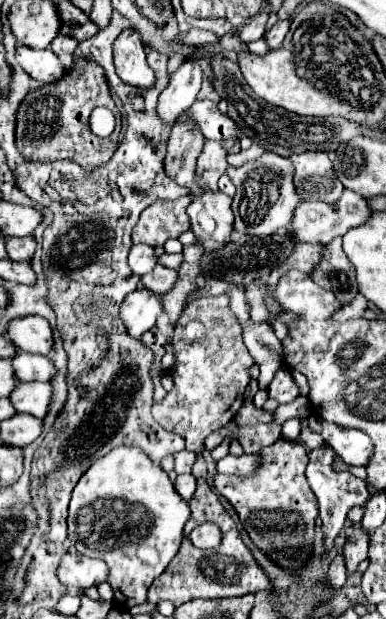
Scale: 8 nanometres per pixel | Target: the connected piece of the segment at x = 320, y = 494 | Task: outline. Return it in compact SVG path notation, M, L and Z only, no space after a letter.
M322 445L314 451L310 451L310 461L306 467L306 477L308 483L314 491L314 495L318 497L318 505L320 505L320 519L322 519L322 531L326 535L326 547L332 549L334 537L346 527L346 515L352 507L356 505L364 505L370 499L368 493L368 483L364 479L354 477L348 471L336 473L334 471L334 449L328 445Z

